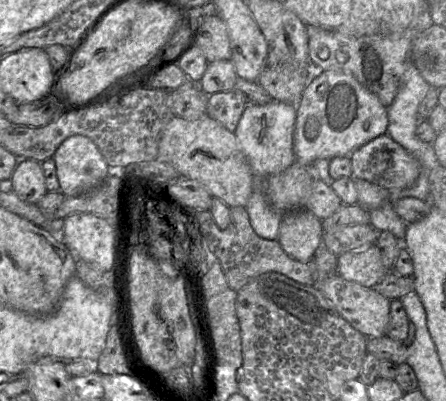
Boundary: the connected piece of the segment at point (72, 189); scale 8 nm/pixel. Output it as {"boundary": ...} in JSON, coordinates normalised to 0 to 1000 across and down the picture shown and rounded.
{"boundary":[[[188,337],[148,344],[117,394],[132,476],[148,491],[206,474],[253,431],[213,357]]]}

